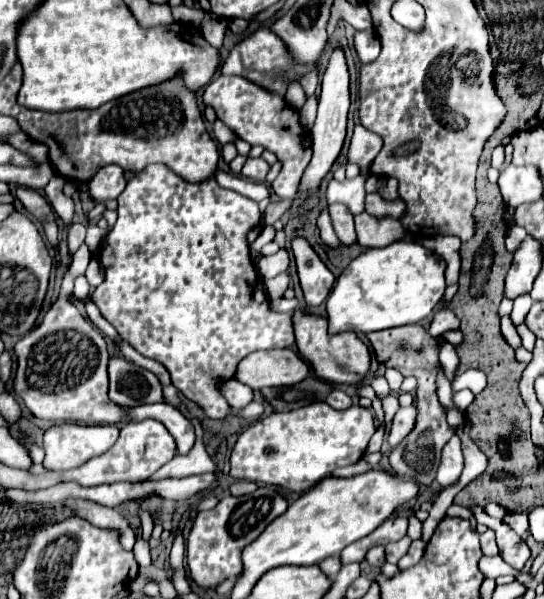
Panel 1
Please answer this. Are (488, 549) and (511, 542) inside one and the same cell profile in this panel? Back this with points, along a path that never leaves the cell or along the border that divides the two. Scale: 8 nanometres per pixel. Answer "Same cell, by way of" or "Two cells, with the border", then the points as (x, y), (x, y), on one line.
Two cells, with the border (489, 528), (491, 528), (496, 533), (498, 554)

